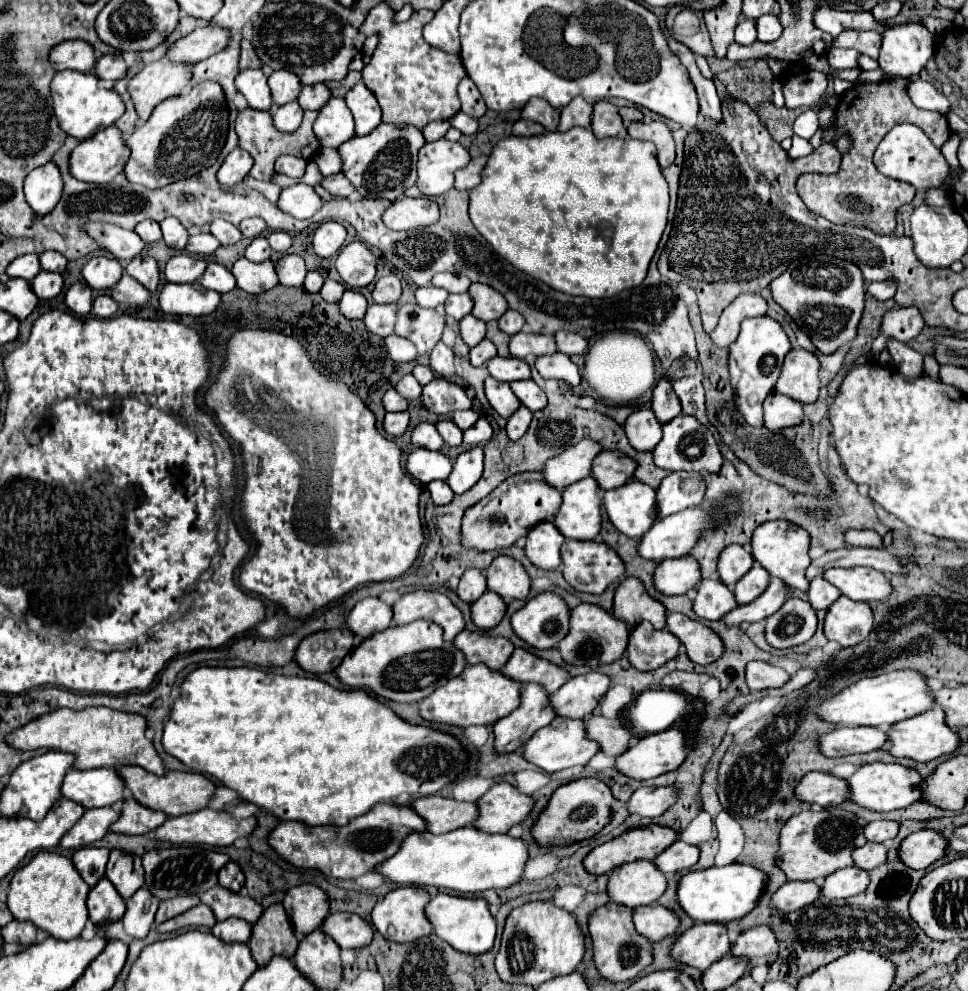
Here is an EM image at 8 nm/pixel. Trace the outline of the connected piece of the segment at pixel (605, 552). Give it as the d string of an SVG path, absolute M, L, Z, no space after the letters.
M565 540L561 546L561 574L577 592L601 594L605 588L623 576L619 556L603 542Z

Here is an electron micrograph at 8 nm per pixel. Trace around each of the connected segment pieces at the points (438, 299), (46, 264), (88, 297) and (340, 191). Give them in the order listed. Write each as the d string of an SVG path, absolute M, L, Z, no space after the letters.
M425 286L425 288L417 288L415 290L415 298L417 304L423 308L437 308L439 304L443 304L447 300L447 292L443 292L443 288L435 288L435 286Z
M49 250L49 252L39 254L39 264L41 264L41 268L45 272L57 272L57 274L61 274L65 270L65 266L67 266L67 258Z
M75 282L67 292L65 292L65 304L71 312L79 314L79 316L87 316L91 312L91 304L93 304L93 292L91 288L87 288L87 284Z
M339 172L339 174L333 174L333 176L327 176L321 180L321 186L333 194L333 196L349 196L355 188L351 188L351 182Z

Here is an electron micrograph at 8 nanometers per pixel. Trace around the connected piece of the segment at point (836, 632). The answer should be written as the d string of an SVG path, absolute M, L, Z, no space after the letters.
M841 596L825 616L825 636L835 640L841 648L859 644L865 640L873 626L873 612L867 602L853 602L847 596Z

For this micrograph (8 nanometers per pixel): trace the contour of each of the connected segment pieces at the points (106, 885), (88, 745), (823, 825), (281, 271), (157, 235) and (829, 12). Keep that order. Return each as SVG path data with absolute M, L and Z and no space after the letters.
M101 878L87 896L87 908L89 918L95 926L107 926L121 920L121 916L125 914L125 900L107 878Z
M57 708L55 712L43 714L29 724L13 730L5 742L11 748L19 750L59 750L75 756L73 766L77 770L89 768L117 768L121 766L141 766L147 772L163 774L163 760L157 756L153 742L145 738L145 720L139 714L123 714L111 708L85 708L85 710L69 710Z
M835 806L835 808L823 808L823 810L805 810L793 818L787 820L787 824L781 830L779 836L779 868L785 872L789 880L807 880L817 882L823 876L853 866L851 864L851 852L853 848L863 846L867 840L863 840L863 828L855 824L855 816L851 812Z
M285 254L275 262L275 272L279 278L281 286L301 286L305 276L307 276L307 268L301 256L295 254Z
M143 220L141 224L137 224L135 232L141 236L143 242L157 242L157 240L161 240L161 228L153 220Z
M823 6L815 10L813 24L831 36L839 36L843 30L879 30L881 32L883 28L887 28L877 24L871 12L839 12Z

